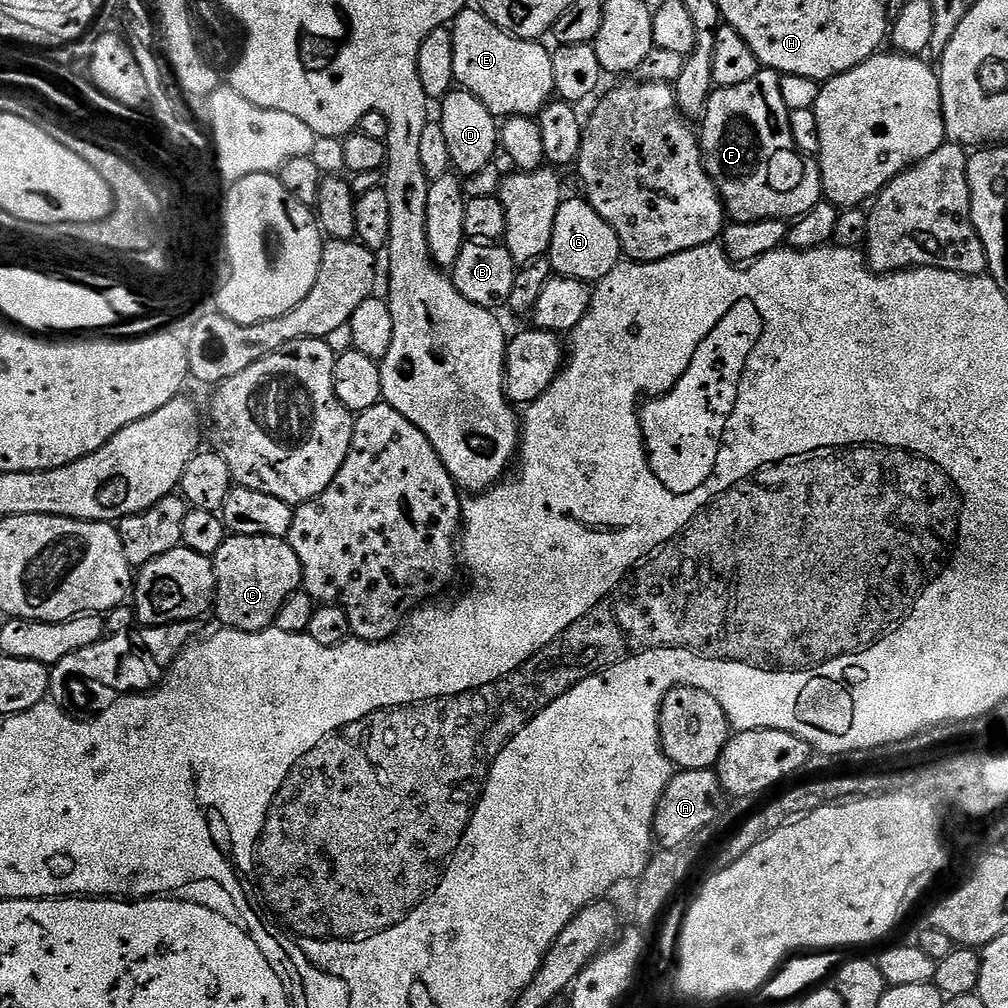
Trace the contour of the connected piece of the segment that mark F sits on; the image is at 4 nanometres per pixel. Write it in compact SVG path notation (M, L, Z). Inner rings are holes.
M762 70L750 78L750 82L742 82L742 86L730 86L729 88L716 88L710 99L708 99L708 108L702 117L703 128L699 131L700 151L704 155L704 168L708 171L708 176L716 184L720 192L720 200L724 204L724 210L729 221L741 224L742 222L762 222L763 220L787 220L789 222L801 218L824 196L824 183L820 173L820 161L816 158L809 158L803 152L798 150L794 142L794 134L790 134L790 112L786 102L782 102L782 86L780 85L781 73L771 70Z

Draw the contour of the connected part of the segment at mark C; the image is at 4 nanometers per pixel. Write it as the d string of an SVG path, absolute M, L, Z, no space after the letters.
M234 536L218 546L214 557L216 569L216 599L214 616L225 628L237 628L239 632L262 632L276 623L278 610L282 610L282 602L290 598L301 587L300 559L298 554L288 545L287 539L278 536Z

